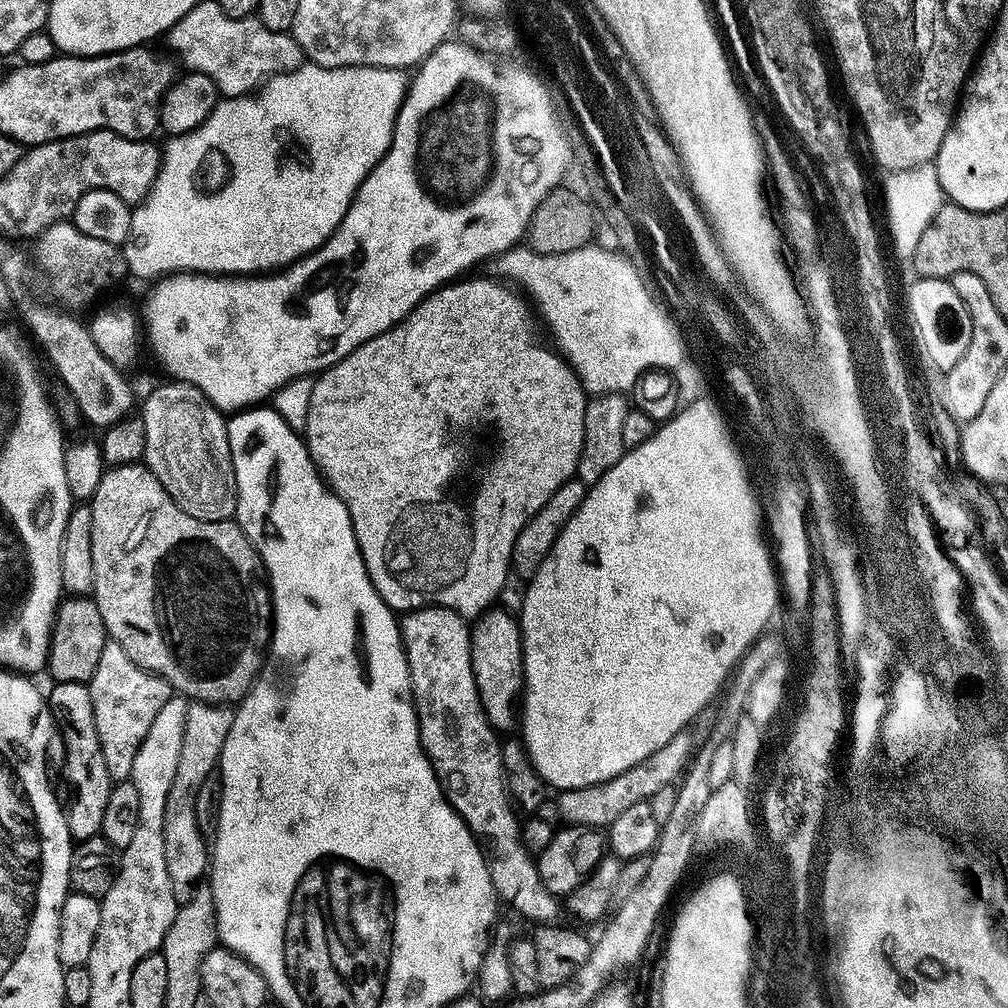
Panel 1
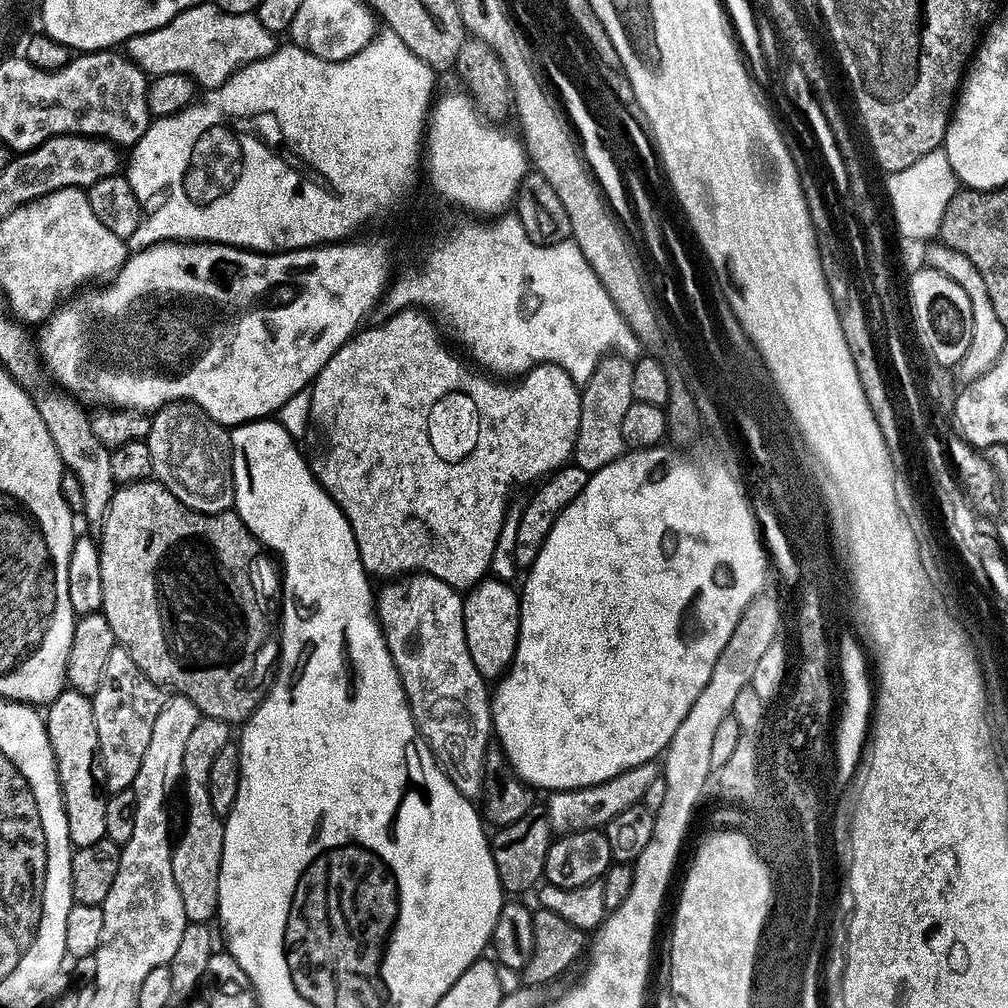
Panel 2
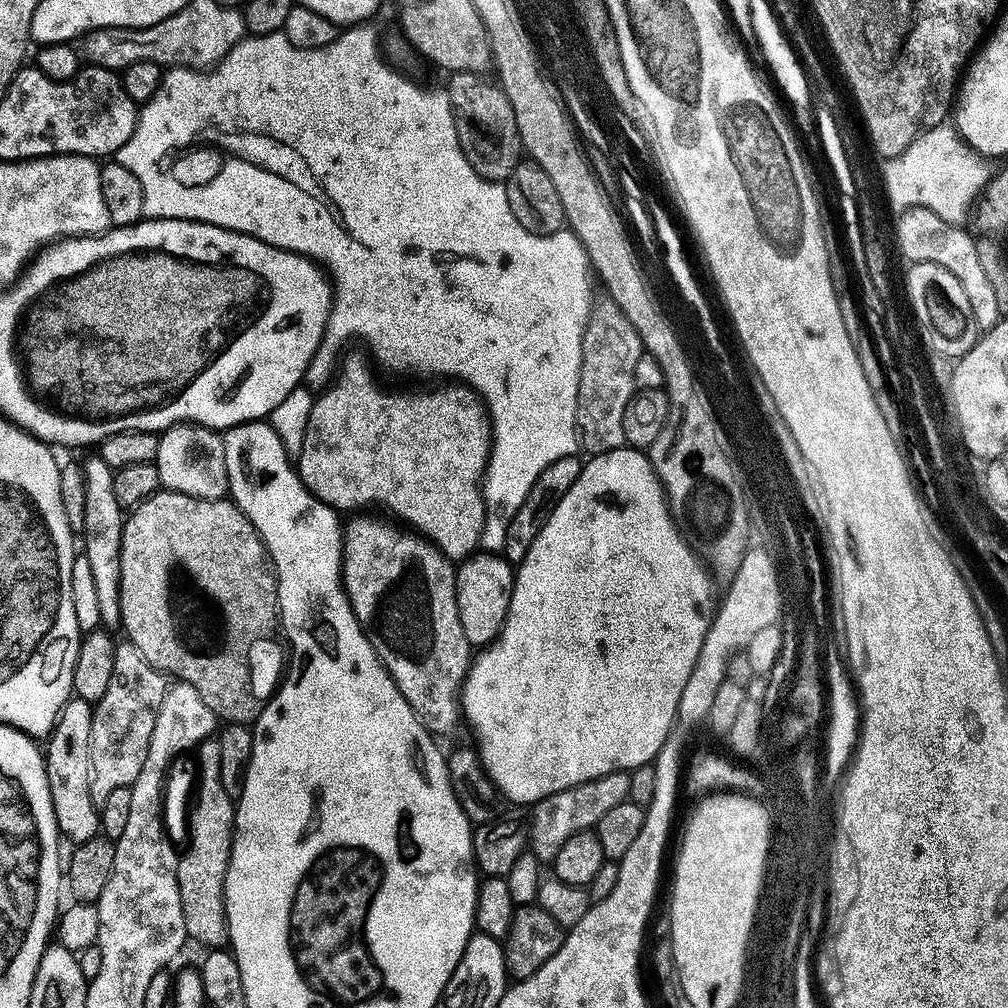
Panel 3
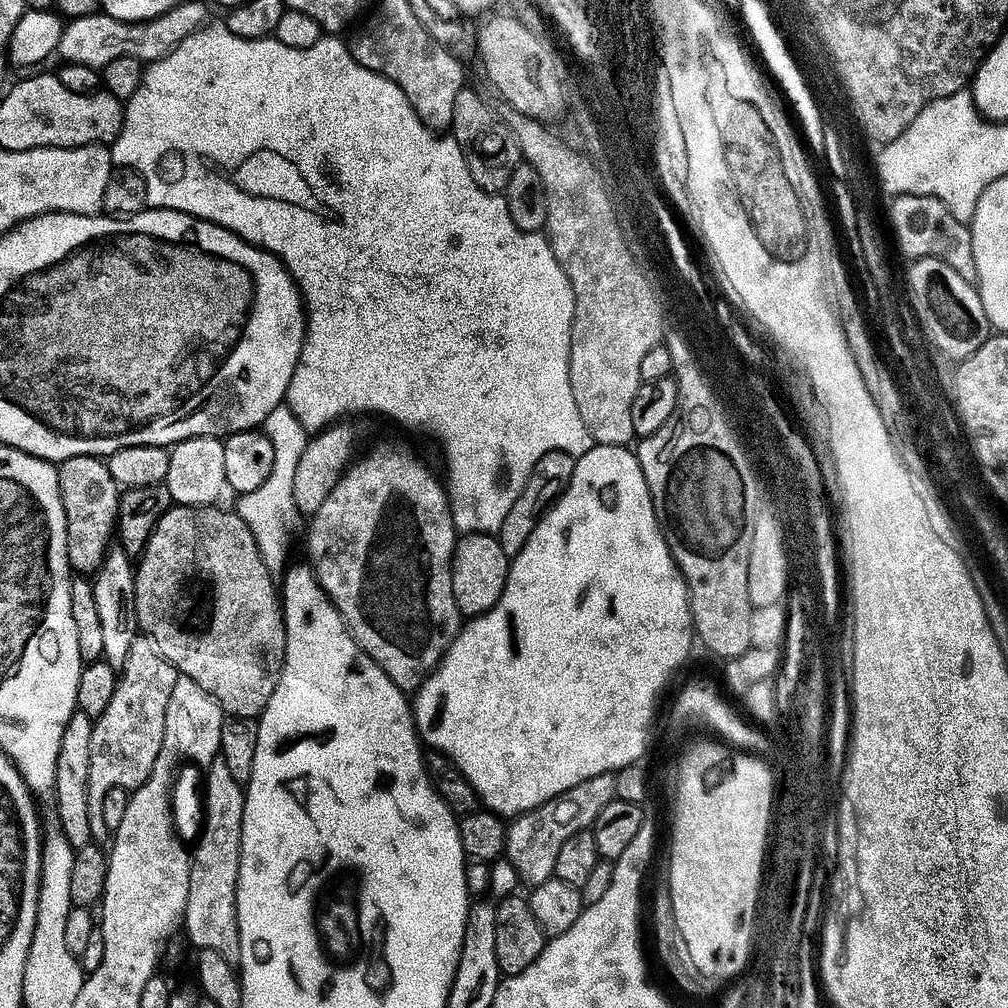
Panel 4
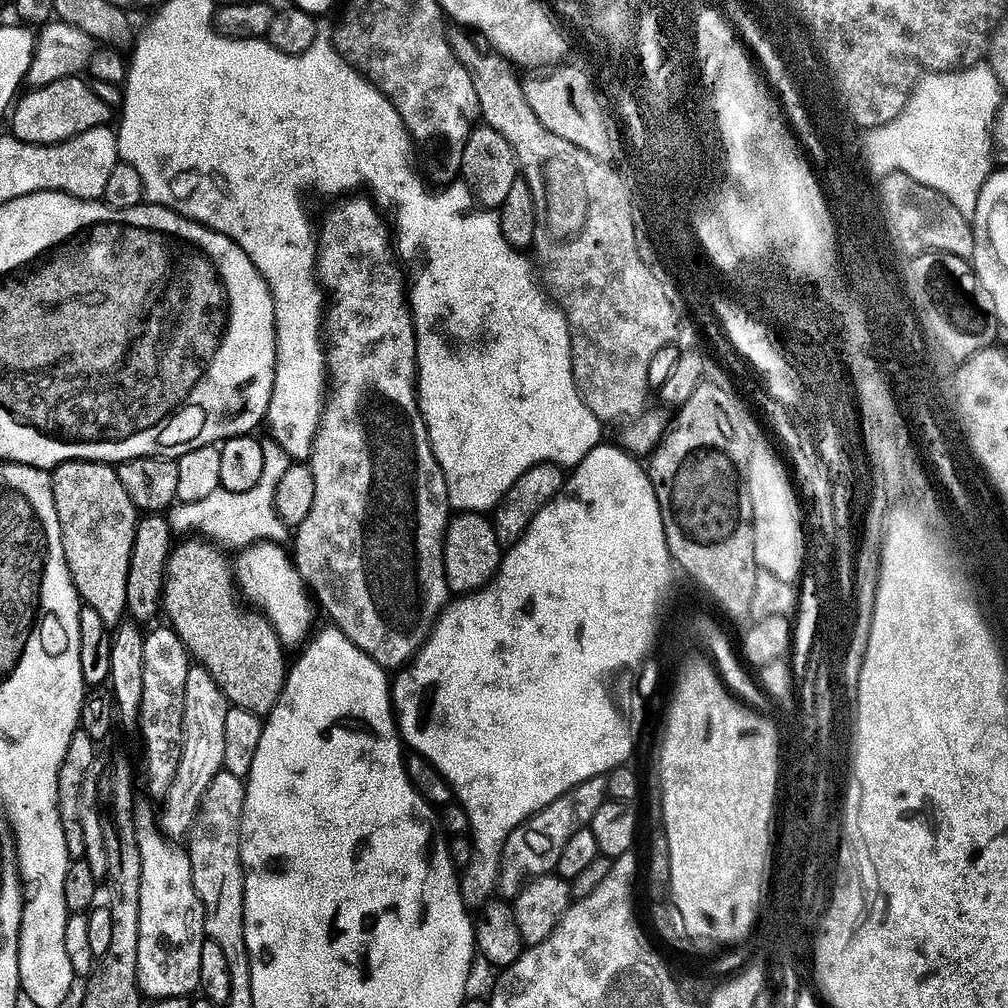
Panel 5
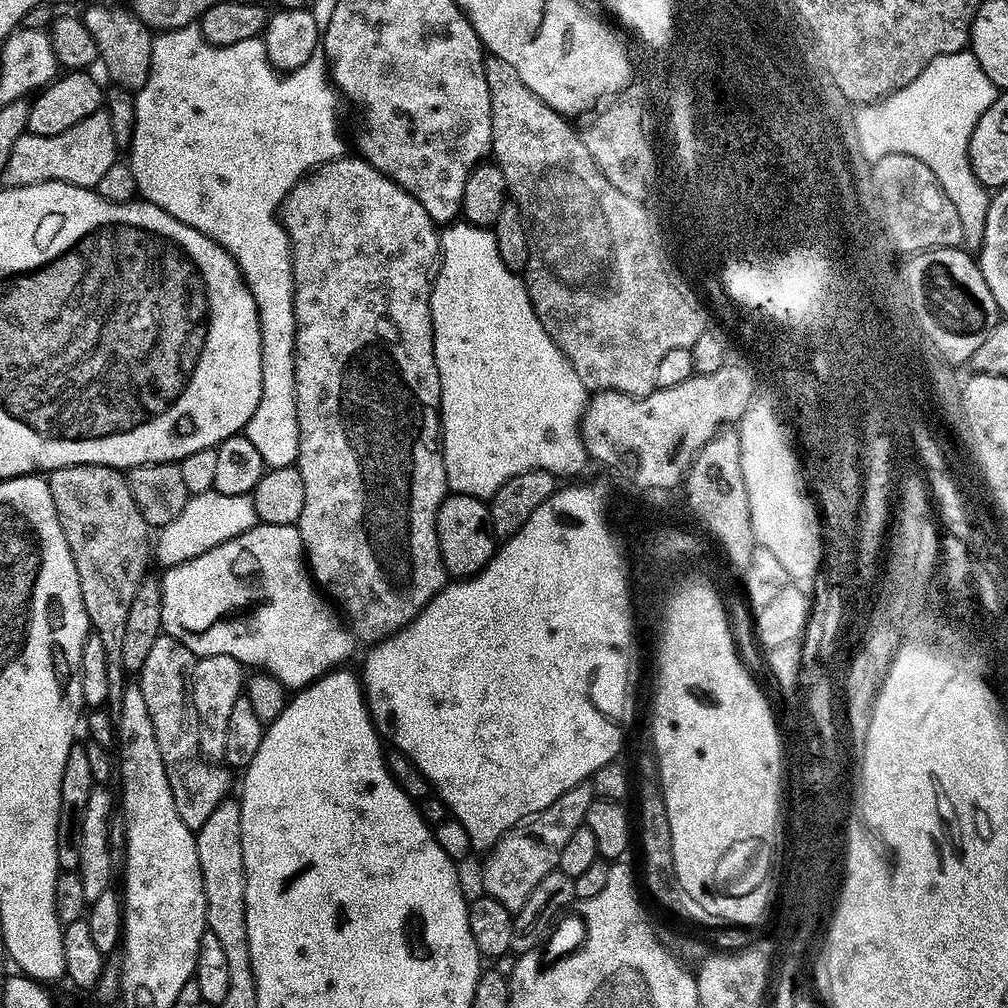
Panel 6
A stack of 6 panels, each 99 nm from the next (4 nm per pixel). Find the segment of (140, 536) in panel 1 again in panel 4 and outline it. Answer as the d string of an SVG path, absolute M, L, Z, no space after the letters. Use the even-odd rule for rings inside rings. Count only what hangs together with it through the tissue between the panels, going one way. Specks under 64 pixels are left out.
M173 506L160 517L143 549L144 561L140 566L138 564L138 571L135 573L136 608L144 608L144 616L156 616L156 620L160 620L160 636L168 632L168 636L164 636L164 648L159 651L159 655L170 661L181 676L188 676L198 682L198 686L209 692L229 717L252 722L264 715L264 707L270 702L276 689L277 677L274 669L282 660L282 653L278 651L276 644L280 644L280 623L284 621L284 613L282 611L276 616L282 610L278 584L260 556L259 546L248 521L235 511L219 512L220 510L216 506ZM184 568L196 568L196 572L212 576L212 580L216 580L216 588L220 588L220 612L216 612L216 628L212 628L212 636L172 636L172 632L192 632L188 624L180 624L180 620L172 620L172 616L168 616L168 604L172 604L172 596L176 596L180 580L188 576ZM220 624L228 624L228 632L232 632L232 636L216 636L216 632L224 632Z

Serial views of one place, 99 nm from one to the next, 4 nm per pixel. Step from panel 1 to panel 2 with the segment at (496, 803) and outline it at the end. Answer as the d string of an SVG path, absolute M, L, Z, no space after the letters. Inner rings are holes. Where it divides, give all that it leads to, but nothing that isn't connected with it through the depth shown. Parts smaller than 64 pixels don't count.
M423 574L413 575L407 582L385 584L388 585L378 592L378 619L394 658L394 666L404 683L404 692L412 705L412 717L420 738L427 742L433 756L445 769L457 772L451 777L457 790L466 799L475 801L476 796L484 792L484 763L488 760L488 743L494 740L493 697L484 677L478 674L478 666L474 666L474 658L470 658L470 646L466 642L464 596L446 582Z

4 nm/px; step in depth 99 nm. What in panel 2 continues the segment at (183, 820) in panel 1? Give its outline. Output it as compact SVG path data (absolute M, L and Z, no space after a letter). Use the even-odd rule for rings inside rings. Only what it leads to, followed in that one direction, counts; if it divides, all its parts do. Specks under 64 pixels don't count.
M201 719L198 730L190 738L184 755L184 779L182 792L188 799L188 825L184 828L184 837L175 841L172 850L174 882L182 890L182 902L186 906L189 921L207 925L217 919L220 910L218 886L222 870L222 850L224 849L225 821L217 814L210 798L210 770L218 754L227 744L233 743L233 729L221 720ZM212 920L212 921L208 921Z

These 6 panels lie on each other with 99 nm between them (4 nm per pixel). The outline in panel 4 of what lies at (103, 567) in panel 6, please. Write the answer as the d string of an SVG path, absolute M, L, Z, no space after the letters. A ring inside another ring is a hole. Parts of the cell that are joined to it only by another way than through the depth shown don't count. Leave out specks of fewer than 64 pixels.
M75 456L63 461L59 469L60 493L68 519L68 561L77 573L96 574L110 553L108 542L118 532L122 489L110 474L107 463L94 456Z

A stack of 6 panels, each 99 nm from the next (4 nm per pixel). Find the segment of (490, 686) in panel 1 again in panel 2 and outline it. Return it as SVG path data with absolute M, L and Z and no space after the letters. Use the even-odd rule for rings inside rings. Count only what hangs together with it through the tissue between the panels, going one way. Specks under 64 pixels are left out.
M489 578L477 584L464 596L464 621L466 622L466 642L470 646L470 658L474 658L474 666L478 666L478 674L485 681L496 682L511 668L518 642L520 641L520 602L522 596L513 585L504 580Z

